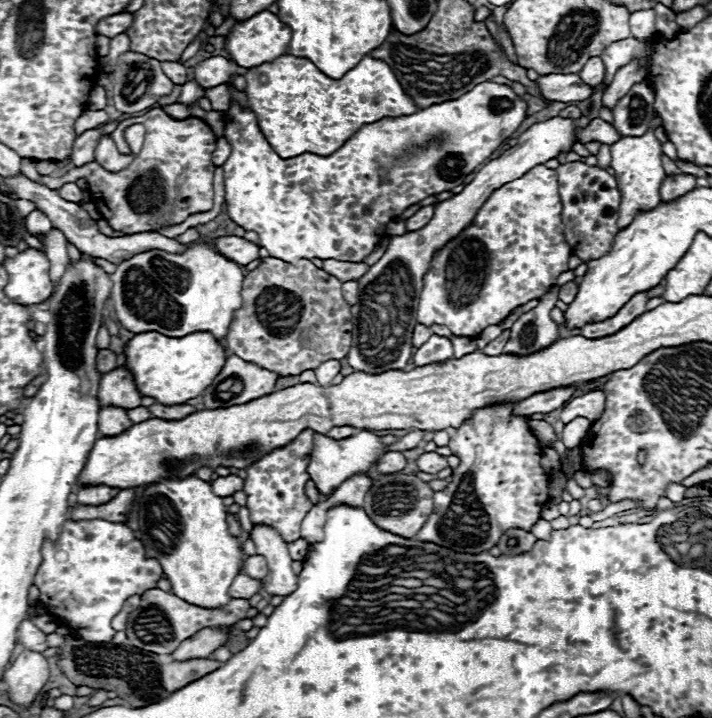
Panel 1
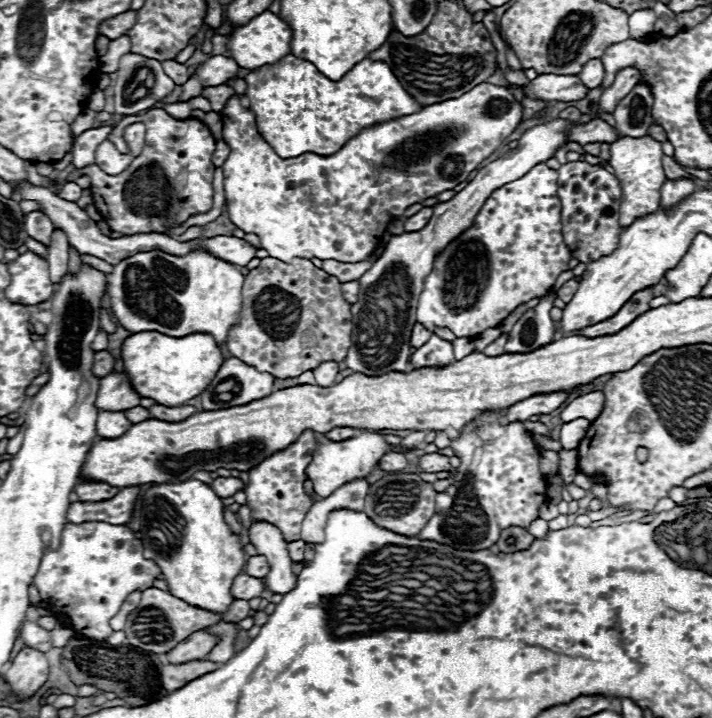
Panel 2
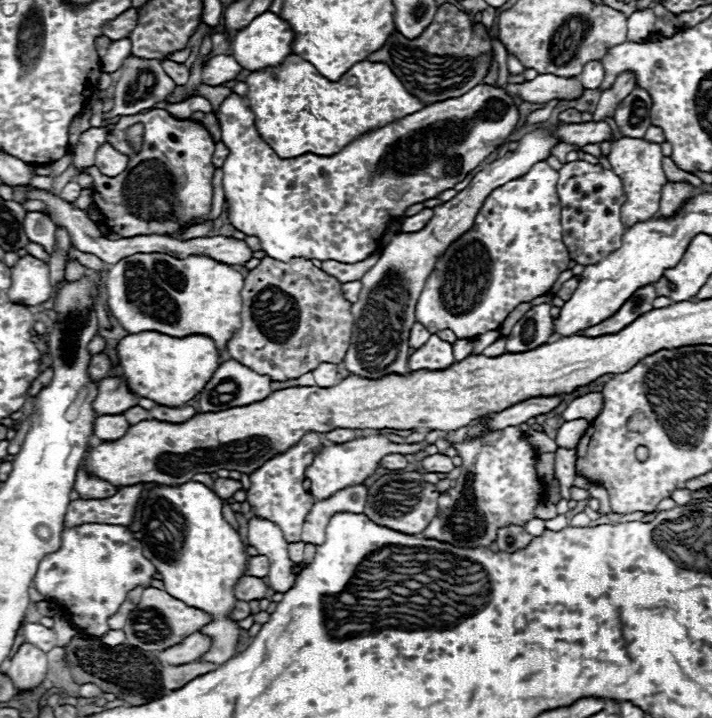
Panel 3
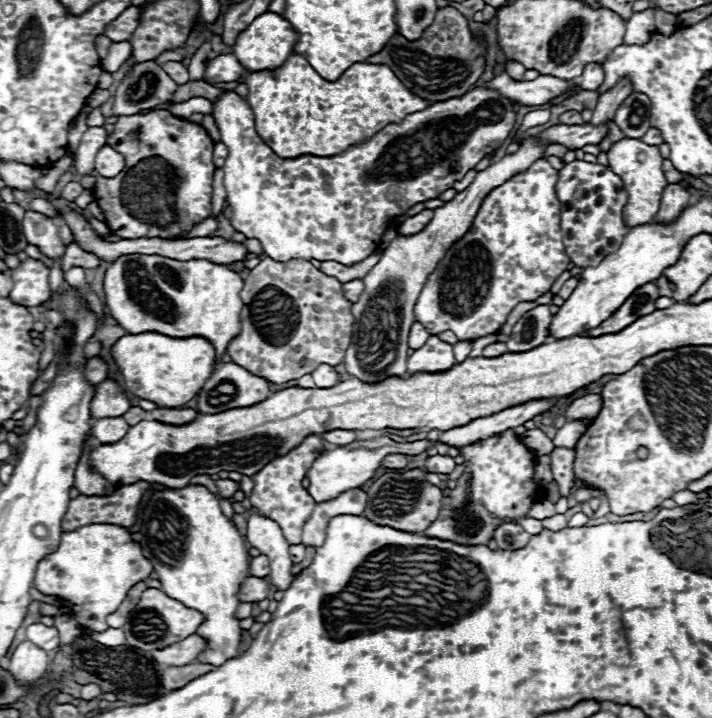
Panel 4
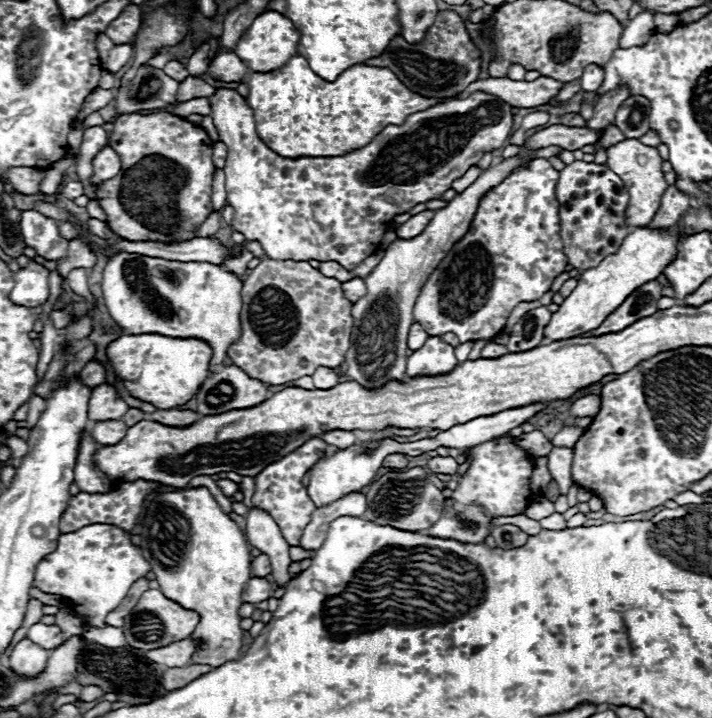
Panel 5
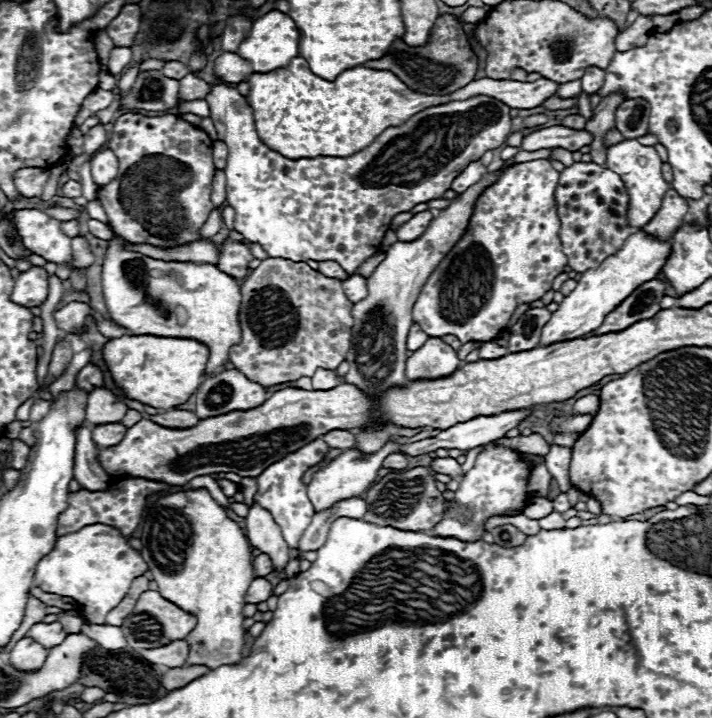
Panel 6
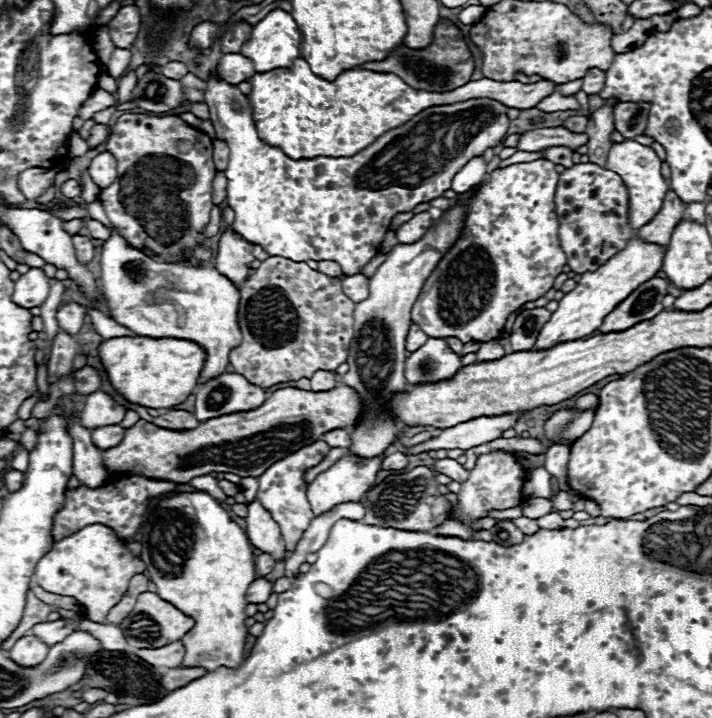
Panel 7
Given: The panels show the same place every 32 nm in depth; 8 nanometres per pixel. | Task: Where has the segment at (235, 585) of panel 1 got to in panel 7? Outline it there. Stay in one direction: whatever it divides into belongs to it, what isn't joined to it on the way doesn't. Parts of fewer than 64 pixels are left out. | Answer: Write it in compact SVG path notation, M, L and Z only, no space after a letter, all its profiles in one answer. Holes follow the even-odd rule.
M258 578L256 582L252 582L252 586L248 588L248 602L252 604L264 604L268 600L268 596L272 594L272 582L264 580L264 578Z

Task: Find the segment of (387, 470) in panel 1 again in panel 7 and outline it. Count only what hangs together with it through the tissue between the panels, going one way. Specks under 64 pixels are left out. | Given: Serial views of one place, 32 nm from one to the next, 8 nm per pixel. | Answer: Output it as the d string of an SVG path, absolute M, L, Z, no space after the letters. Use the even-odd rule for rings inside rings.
M394 452L382 460L382 470L402 470L408 464L408 456L402 452Z

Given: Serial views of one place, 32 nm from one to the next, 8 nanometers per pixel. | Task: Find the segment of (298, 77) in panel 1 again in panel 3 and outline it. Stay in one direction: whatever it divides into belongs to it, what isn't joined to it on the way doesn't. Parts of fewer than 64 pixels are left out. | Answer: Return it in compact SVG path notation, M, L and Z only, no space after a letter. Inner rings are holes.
M290 54L280 66L250 72L246 76L246 84L248 84L246 98L250 110L256 116L256 130L280 158L296 158L308 152L316 156L332 156L350 142L358 140L362 134L378 130L388 122L402 120L404 116L418 112L426 106L402 86L402 82L394 76L394 72L386 64L368 60L356 62L338 82L330 82L322 74L318 74L318 70L310 62L306 62L296 54Z

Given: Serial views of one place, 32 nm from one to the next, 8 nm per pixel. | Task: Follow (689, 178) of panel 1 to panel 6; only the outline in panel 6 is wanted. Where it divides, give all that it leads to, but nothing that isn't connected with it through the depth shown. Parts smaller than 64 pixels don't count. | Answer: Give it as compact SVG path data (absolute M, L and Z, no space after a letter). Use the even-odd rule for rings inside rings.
M670 188L668 194L664 196L662 208L656 212L656 216L646 226L642 226L642 232L646 232L648 236L654 236L654 238L664 242L682 224L686 210L688 210L688 202L684 198L680 198L676 194L676 190Z

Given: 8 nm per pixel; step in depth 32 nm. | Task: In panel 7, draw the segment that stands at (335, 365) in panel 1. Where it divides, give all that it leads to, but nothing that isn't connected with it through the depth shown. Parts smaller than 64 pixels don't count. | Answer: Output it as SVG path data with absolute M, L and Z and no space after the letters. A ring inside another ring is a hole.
M318 370L312 378L310 378L310 388L312 392L328 392L332 388L336 388L336 374L334 372L326 372L326 370Z

